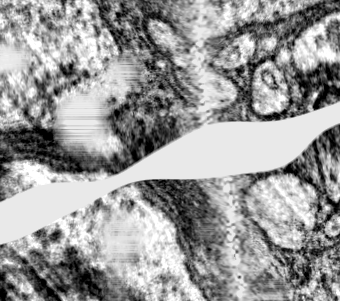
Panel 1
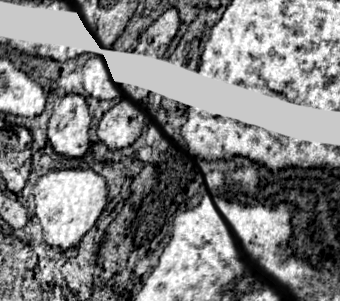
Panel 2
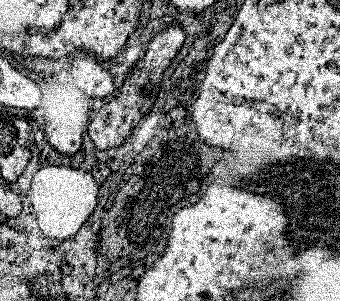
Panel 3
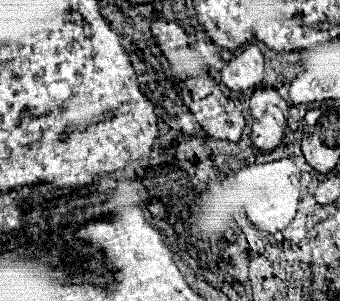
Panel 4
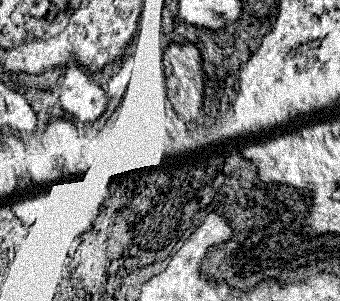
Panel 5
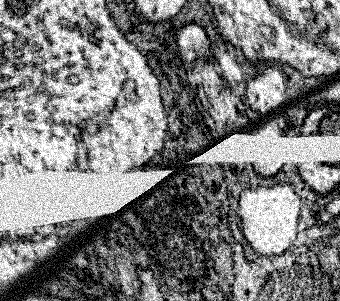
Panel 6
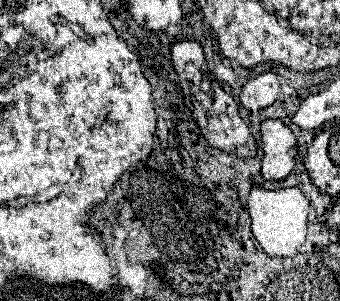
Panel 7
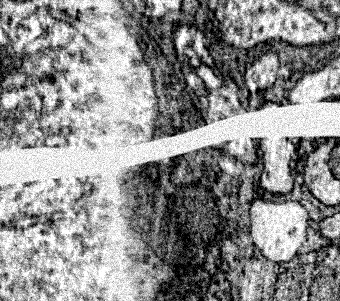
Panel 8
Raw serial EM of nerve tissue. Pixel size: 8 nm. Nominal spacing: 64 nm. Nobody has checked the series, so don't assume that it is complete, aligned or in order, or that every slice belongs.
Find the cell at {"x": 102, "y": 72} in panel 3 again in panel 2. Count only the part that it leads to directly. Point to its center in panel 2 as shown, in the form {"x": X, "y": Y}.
{"x": 100, "y": 80}

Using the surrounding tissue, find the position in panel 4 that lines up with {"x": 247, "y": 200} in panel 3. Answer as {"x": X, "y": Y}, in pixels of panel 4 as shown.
{"x": 100, "y": 211}

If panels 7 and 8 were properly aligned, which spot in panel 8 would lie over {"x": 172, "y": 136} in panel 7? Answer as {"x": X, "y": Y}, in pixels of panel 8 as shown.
{"x": 170, "y": 118}

